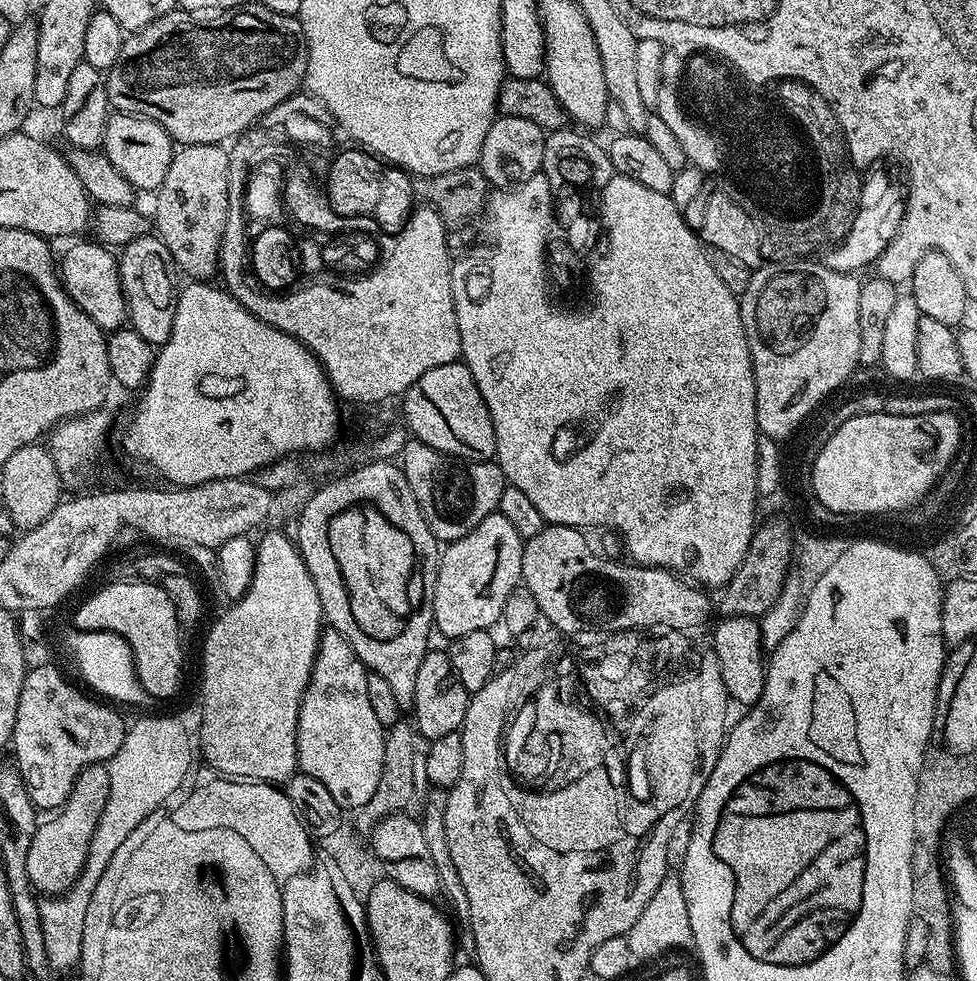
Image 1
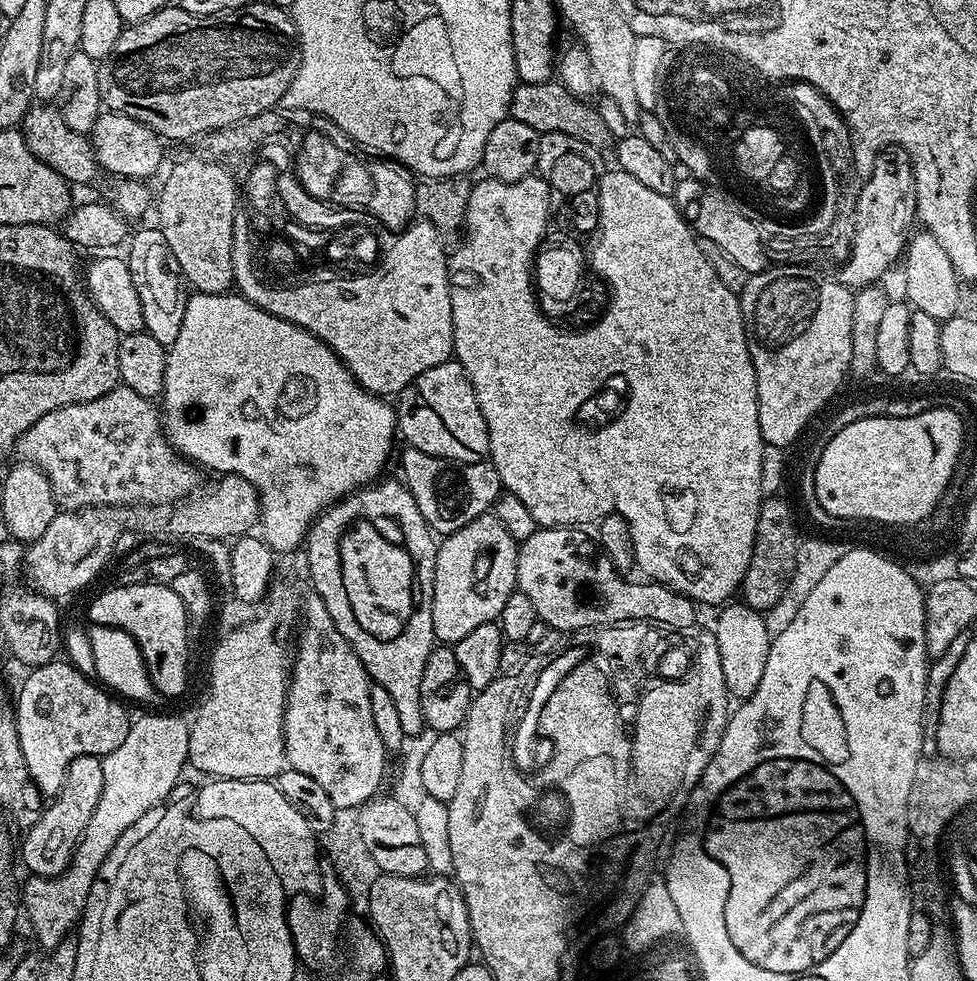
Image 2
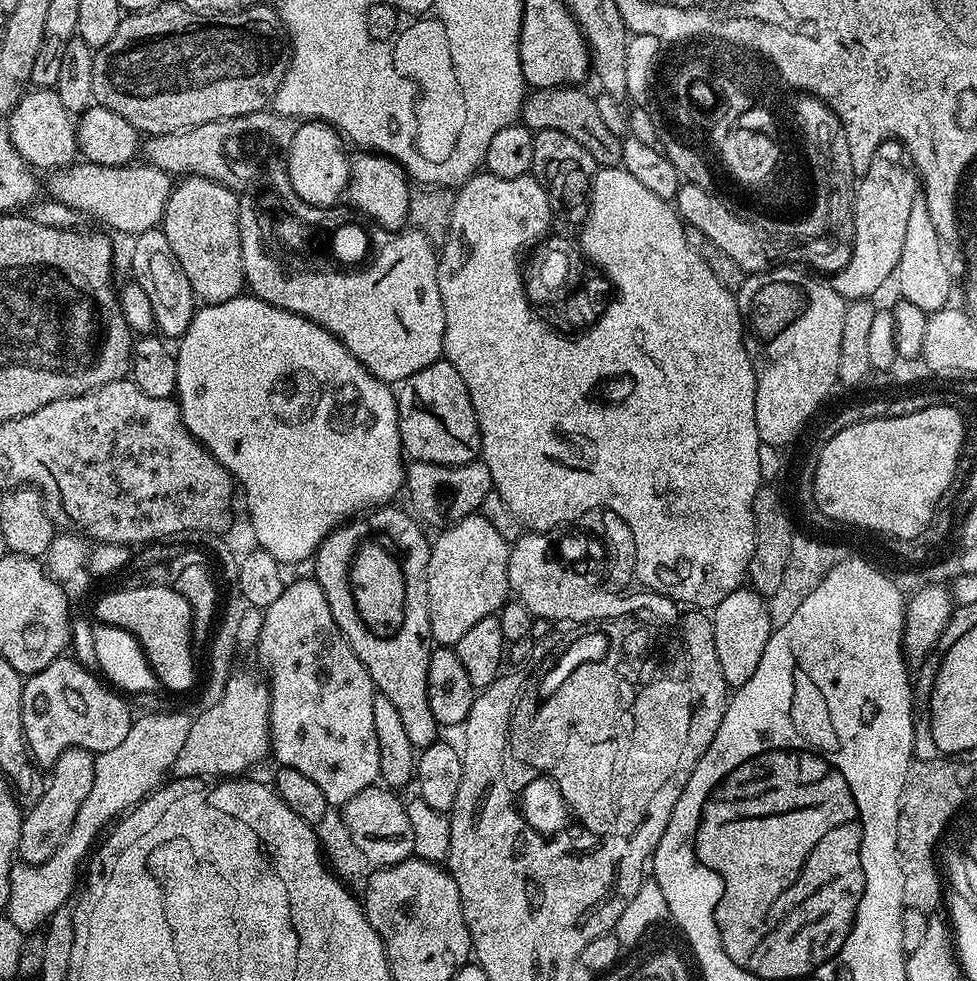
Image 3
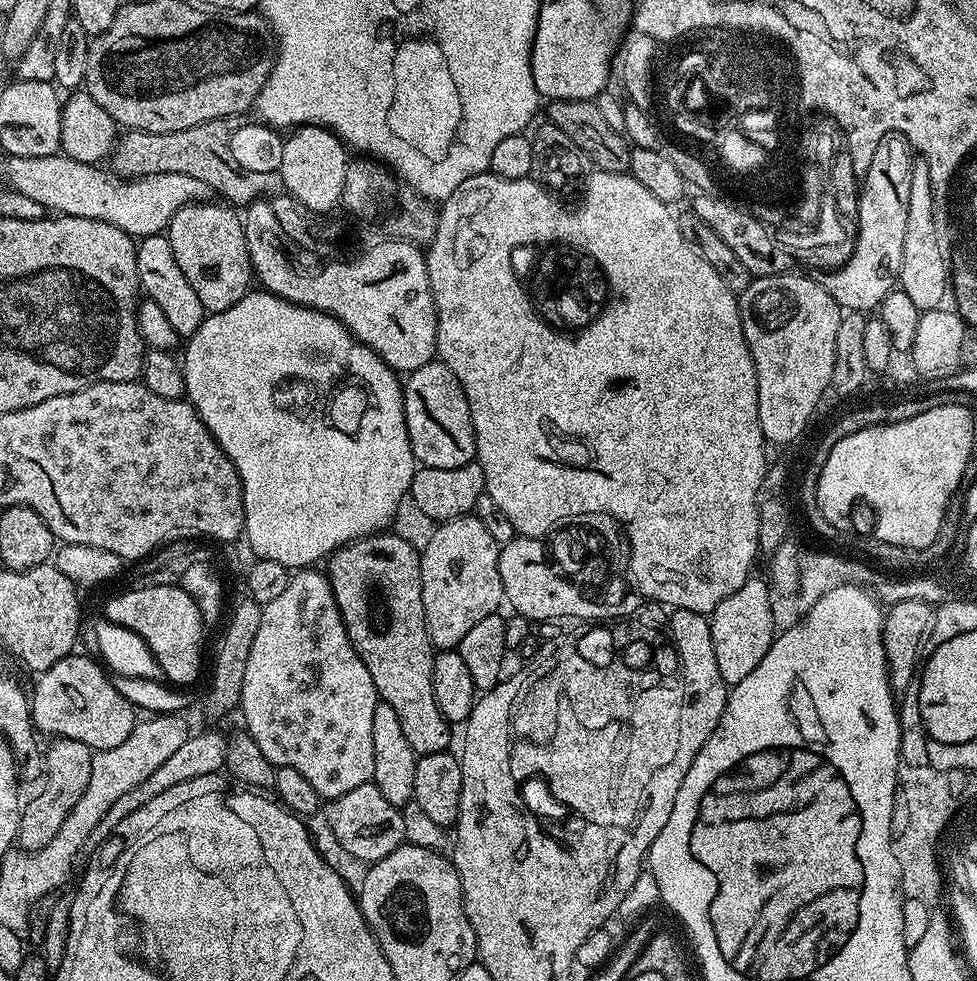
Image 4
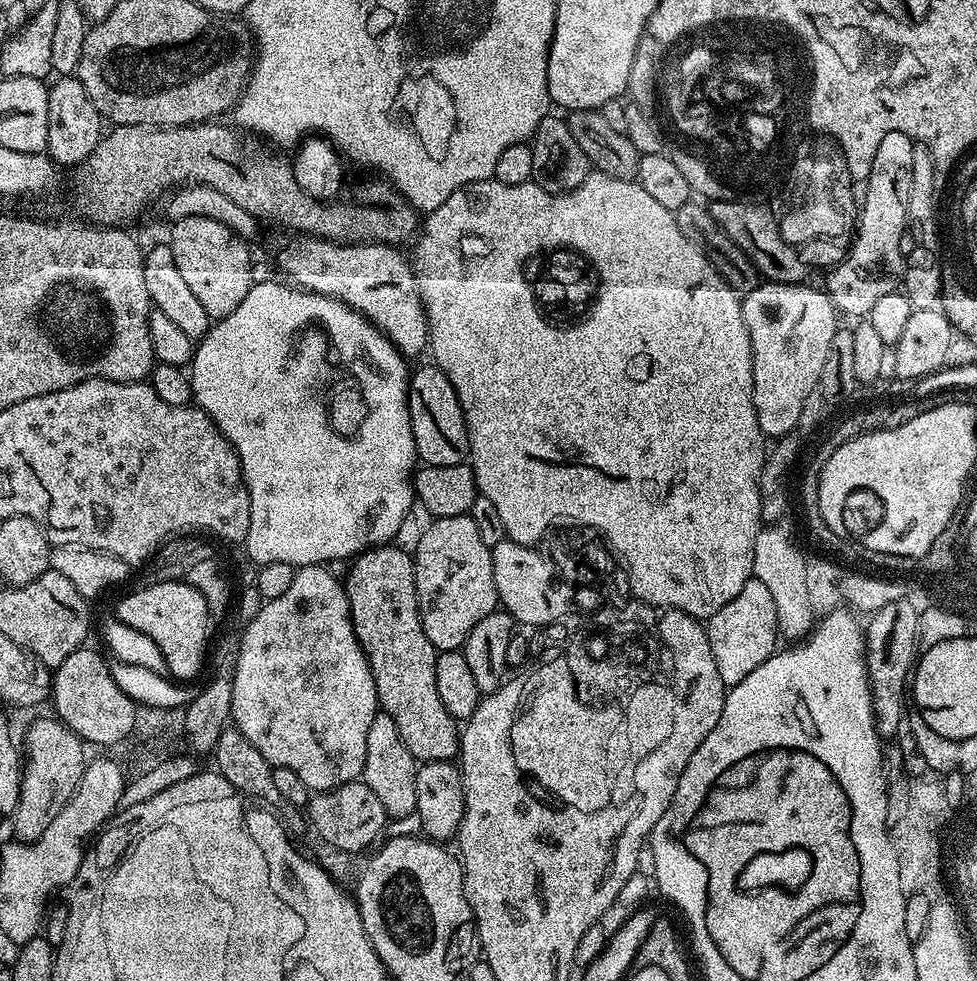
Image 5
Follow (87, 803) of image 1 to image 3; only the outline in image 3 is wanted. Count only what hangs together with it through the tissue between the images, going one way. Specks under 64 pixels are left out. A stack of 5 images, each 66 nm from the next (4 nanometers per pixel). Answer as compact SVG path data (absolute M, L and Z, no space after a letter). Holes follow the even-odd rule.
M71 748L62 753L51 765L52 777L47 777L36 805L23 813L22 834L18 838L18 856L25 864L41 864L54 854L54 850L66 838L82 802L90 795L90 786L94 786L94 762L96 756L84 748Z

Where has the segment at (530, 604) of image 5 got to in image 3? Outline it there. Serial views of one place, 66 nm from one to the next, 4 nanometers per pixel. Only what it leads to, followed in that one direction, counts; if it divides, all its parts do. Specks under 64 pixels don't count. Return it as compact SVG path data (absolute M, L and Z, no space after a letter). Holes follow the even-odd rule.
M525 531L518 542L514 542L508 550L508 587L511 595L524 604L533 617L541 620L573 620L576 626L587 623L592 616L611 615L619 612L636 612L636 600L632 594L619 594L605 585L585 582L576 575L565 570L557 559L553 541L543 532Z

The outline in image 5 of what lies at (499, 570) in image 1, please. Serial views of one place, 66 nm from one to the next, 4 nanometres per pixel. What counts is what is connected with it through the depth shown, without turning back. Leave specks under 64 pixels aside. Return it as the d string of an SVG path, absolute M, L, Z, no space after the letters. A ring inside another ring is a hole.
M471 515L441 516L420 536L414 551L416 593L422 630L437 653L463 649L466 638L486 614L497 611L492 550L478 538Z

